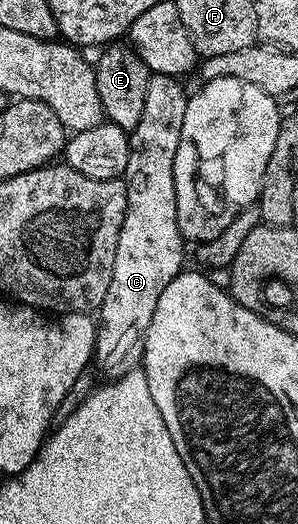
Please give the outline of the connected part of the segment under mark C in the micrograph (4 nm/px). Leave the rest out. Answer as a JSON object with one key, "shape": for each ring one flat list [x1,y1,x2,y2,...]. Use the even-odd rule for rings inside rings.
{"shape":[[152,74,149,77,142,120,138,120,138,124,130,131,128,163,122,175,128,189,128,207,122,220,122,232,118,236,118,248,114,252,114,272,110,276,110,288,106,288,106,296,98,311,96,350,92,353,92,362,94,370,96,366,97,375,112,373,115,375,125,365,123,362,127,360,128,353,135,346,137,349,150,320,154,320,154,308,158,308,158,300,162,300,166,284,177,278,186,266,184,263,186,239,178,228,178,204,174,192,174,156,178,152,182,136,182,120,186,116,189,95,184,94,183,90,176,86,176,82,177,79,170,74]]}

